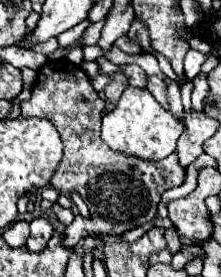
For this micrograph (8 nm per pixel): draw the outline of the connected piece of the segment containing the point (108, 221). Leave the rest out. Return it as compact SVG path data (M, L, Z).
M50 61L50 67L42 67L38 83L32 89L32 97L22 103L24 117L44 117L54 123L64 143L64 159L52 177L52 187L62 195L76 191L90 209L90 219L78 215L70 227L66 227L62 243L74 249L80 239L90 233L122 235L136 229L156 217L160 197L166 189L184 183L186 171L178 163L178 155L172 153L160 161L144 161L112 151L100 137L100 121L106 103L92 89L88 75L68 61Z

